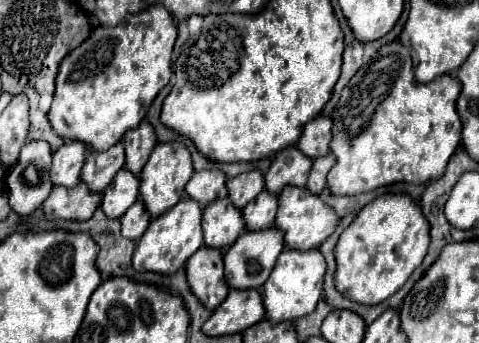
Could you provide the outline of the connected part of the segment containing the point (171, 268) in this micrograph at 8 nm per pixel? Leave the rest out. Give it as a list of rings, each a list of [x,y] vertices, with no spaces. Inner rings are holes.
[[[183,198],[179,200],[179,204],[175,204],[175,208],[151,220],[147,232],[141,236],[133,252],[133,268],[157,274],[175,274],[201,246],[203,246],[201,206],[191,198]]]

